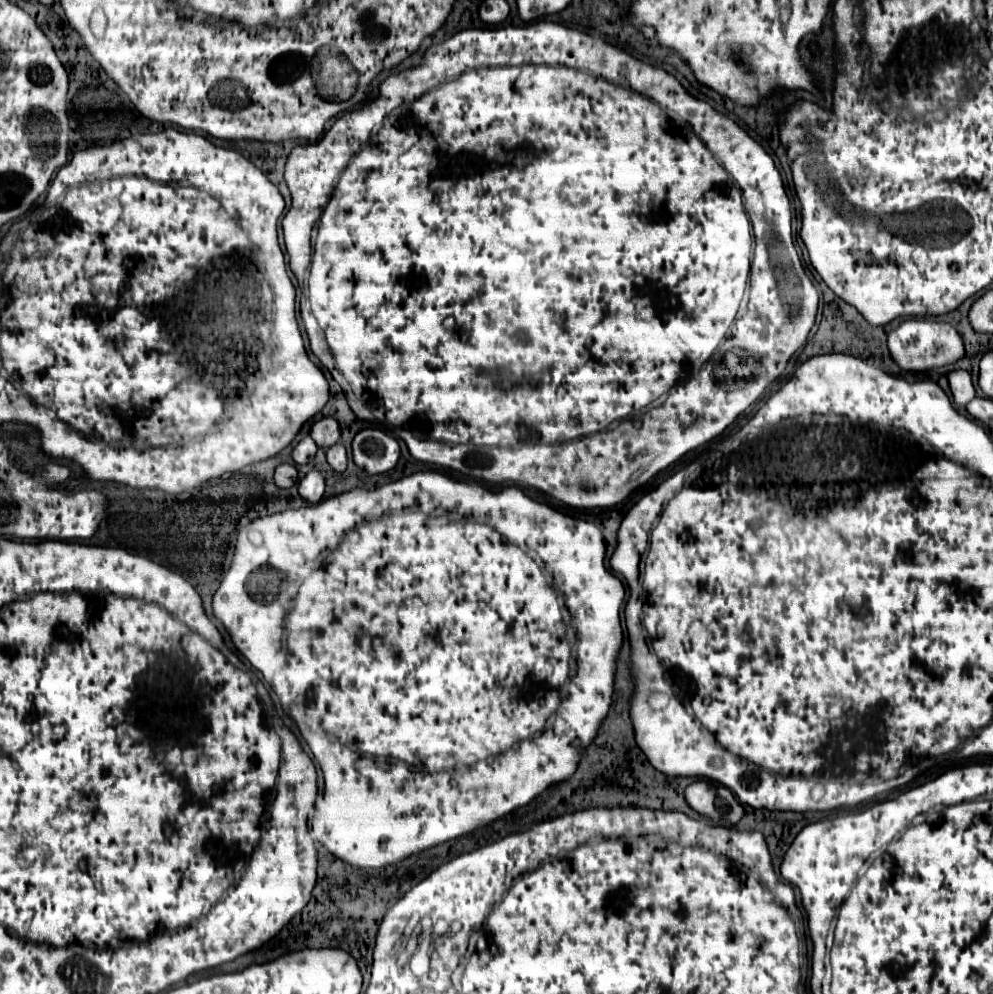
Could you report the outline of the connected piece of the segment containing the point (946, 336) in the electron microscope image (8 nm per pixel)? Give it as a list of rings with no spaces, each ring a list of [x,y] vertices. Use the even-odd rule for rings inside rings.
[[[906,319],[888,335],[888,349],[904,371],[928,371],[956,363],[964,355],[964,341],[950,325],[934,319]]]

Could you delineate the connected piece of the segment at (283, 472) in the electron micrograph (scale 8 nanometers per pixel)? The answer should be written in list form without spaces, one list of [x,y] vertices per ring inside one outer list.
[[[282,463],[276,467],[276,475],[274,475],[274,481],[278,487],[282,489],[288,489],[296,483],[296,477],[298,477],[298,471],[294,465],[288,465],[288,463]]]

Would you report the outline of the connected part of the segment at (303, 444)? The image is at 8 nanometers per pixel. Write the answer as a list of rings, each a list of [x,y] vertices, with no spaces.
[[[306,435],[306,437],[294,447],[294,451],[292,451],[292,459],[294,459],[298,465],[304,465],[304,463],[310,463],[310,461],[314,459],[316,451],[318,451],[318,447],[316,447],[314,439],[312,439],[310,435]]]

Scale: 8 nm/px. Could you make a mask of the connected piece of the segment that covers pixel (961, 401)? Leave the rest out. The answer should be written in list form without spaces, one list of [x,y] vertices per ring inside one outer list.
[[[954,369],[948,373],[948,381],[950,381],[950,391],[952,391],[956,407],[964,409],[976,397],[976,391],[972,385],[972,375],[964,369]]]

